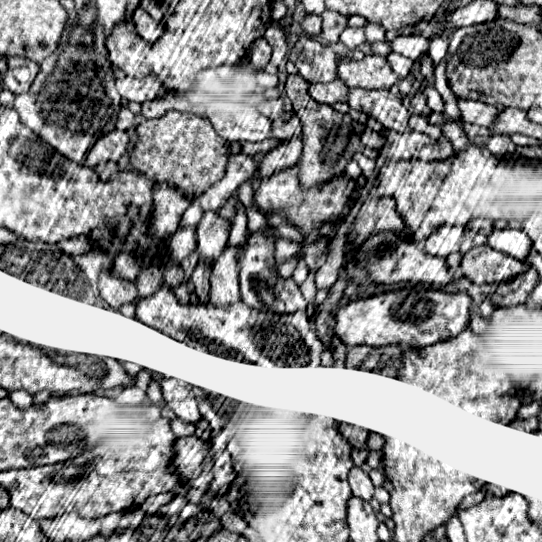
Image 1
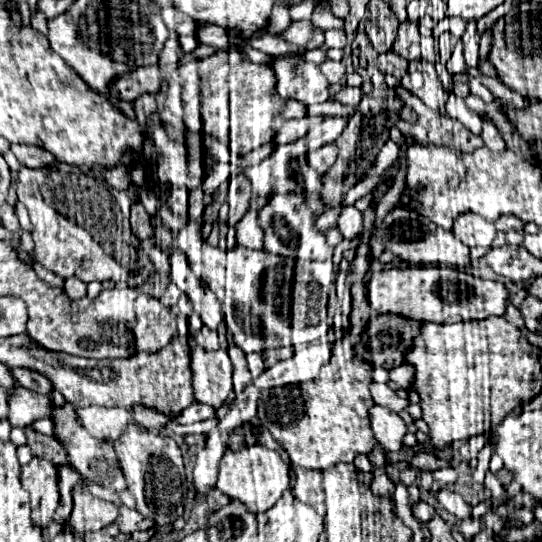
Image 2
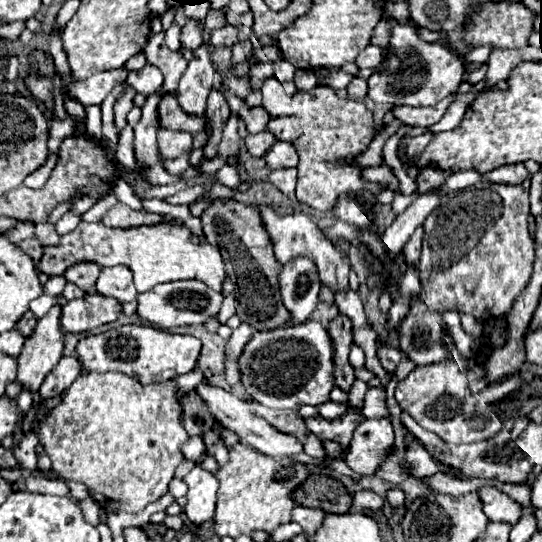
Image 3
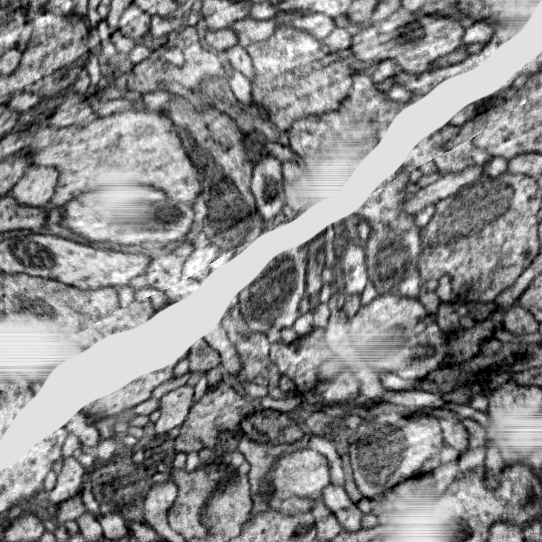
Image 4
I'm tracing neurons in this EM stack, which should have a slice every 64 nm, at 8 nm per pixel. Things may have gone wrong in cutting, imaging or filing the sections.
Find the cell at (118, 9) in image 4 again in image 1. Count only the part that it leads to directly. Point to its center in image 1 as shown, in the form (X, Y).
(388, 110)

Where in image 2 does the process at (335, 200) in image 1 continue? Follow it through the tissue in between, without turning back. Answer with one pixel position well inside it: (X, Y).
(320, 159)

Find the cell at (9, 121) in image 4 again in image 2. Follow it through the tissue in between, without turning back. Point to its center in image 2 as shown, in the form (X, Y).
(493, 141)

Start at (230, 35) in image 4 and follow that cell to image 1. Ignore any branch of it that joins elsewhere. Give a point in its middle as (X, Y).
(272, 110)

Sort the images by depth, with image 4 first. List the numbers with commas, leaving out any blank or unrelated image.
4, 3, 2, 1

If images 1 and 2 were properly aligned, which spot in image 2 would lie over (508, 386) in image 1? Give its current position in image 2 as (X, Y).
(533, 370)

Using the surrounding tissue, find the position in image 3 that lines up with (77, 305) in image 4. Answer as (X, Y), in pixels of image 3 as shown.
(145, 401)

